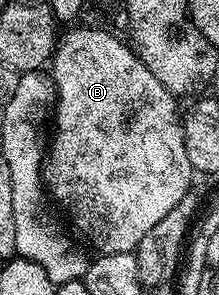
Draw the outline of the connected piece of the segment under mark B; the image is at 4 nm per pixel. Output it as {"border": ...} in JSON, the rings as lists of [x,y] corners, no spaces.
{"border":[[[80,25],[72,26],[70,29],[64,30],[60,34],[57,40],[57,46],[55,54],[49,64],[49,74],[55,84],[55,106],[53,108],[53,131],[55,127],[55,140],[52,138],[49,143],[49,154],[46,156],[43,164],[43,181],[46,190],[49,192],[50,198],[54,200],[56,204],[60,203],[61,206],[67,210],[67,215],[71,218],[70,226],[74,228],[76,232],[80,231],[93,246],[96,247],[96,252],[112,255],[113,253],[131,253],[135,248],[139,246],[141,237],[145,237],[145,233],[149,233],[149,229],[153,229],[153,225],[157,225],[157,221],[161,221],[161,217],[165,217],[165,213],[170,213],[173,210],[173,205],[177,205],[177,201],[181,201],[181,197],[185,197],[192,190],[191,178],[193,178],[193,172],[189,165],[189,153],[185,153],[185,137],[183,136],[183,120],[181,118],[181,107],[178,107],[176,96],[169,93],[169,89],[165,89],[165,85],[161,85],[161,81],[157,81],[157,77],[153,77],[153,73],[149,73],[149,69],[142,63],[135,52],[124,40],[118,39],[115,35],[110,35],[107,31],[102,31],[99,27],[79,27]]]}

